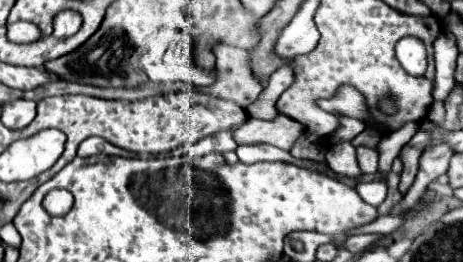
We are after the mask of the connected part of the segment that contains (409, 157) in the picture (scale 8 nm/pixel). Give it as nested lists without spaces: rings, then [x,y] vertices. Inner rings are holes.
[[[404,145],[402,151],[398,153],[404,169],[402,169],[402,177],[400,177],[400,191],[406,193],[408,187],[412,185],[416,173],[418,173],[418,159],[422,155],[422,149],[420,147],[414,147],[414,145]]]

